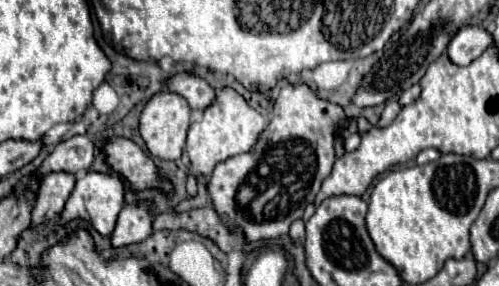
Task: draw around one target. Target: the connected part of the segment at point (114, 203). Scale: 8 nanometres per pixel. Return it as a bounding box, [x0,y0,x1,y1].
[57,172,123,238]

